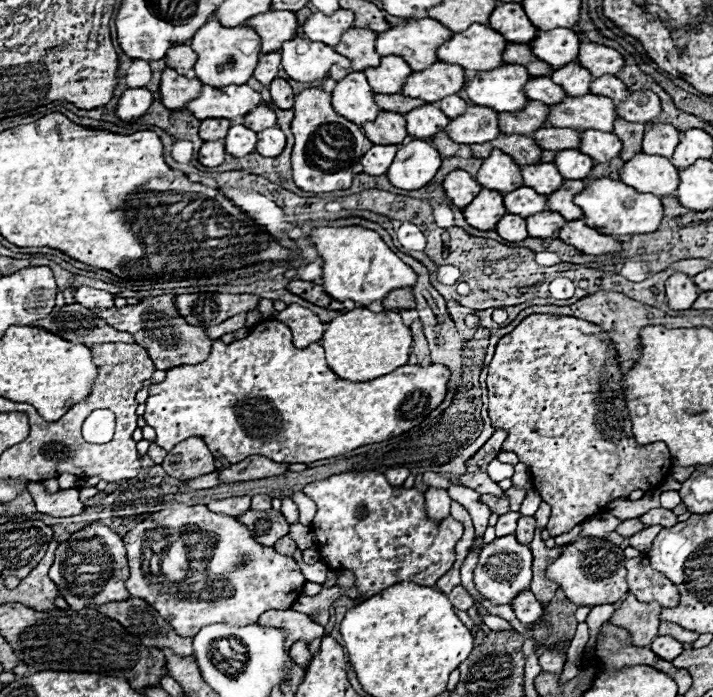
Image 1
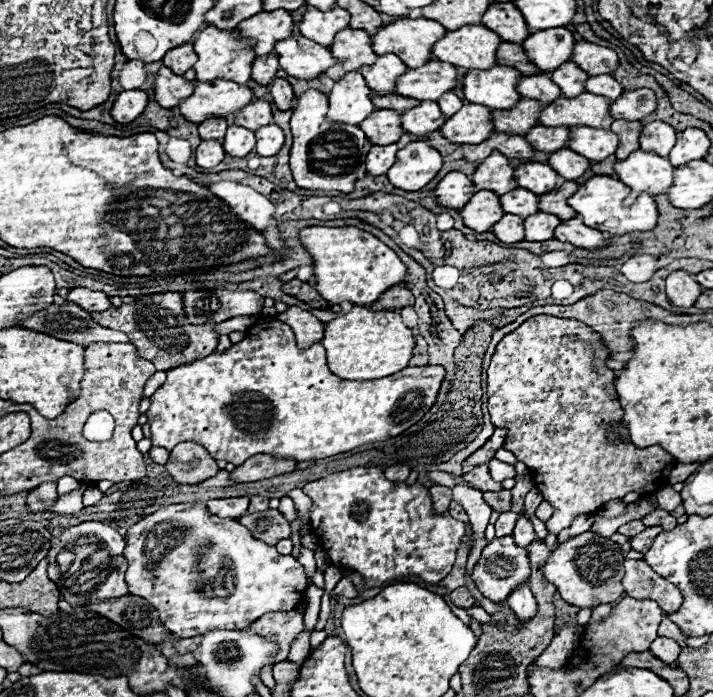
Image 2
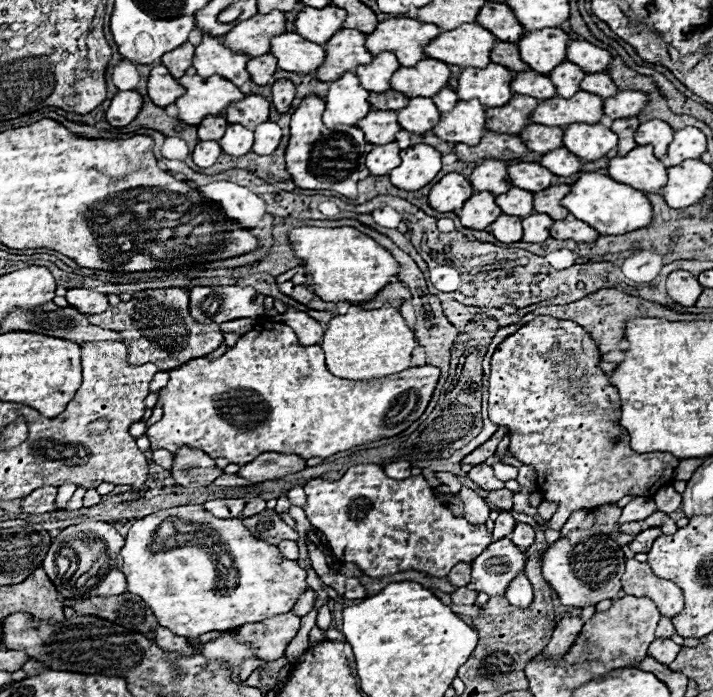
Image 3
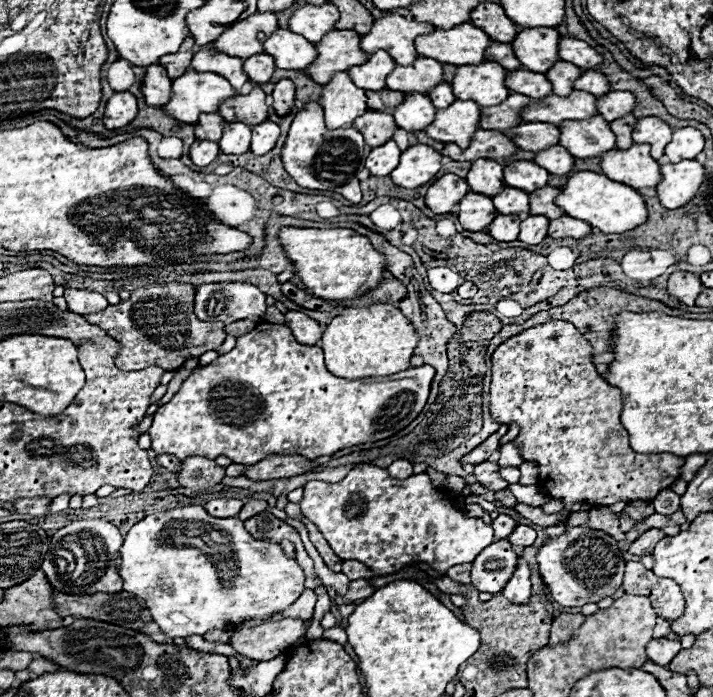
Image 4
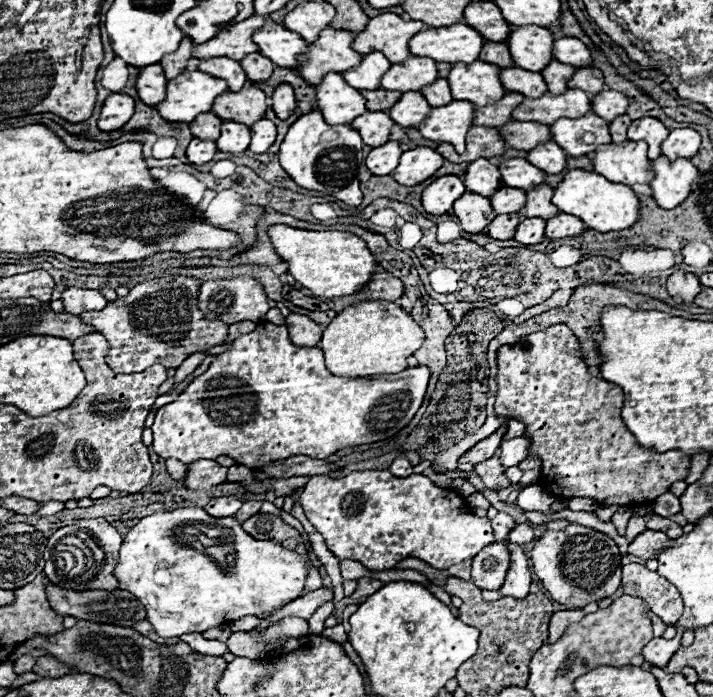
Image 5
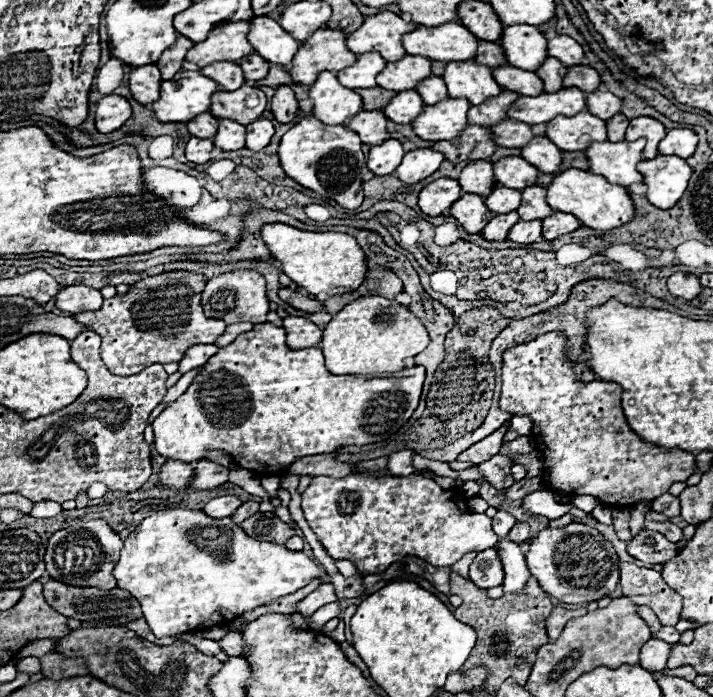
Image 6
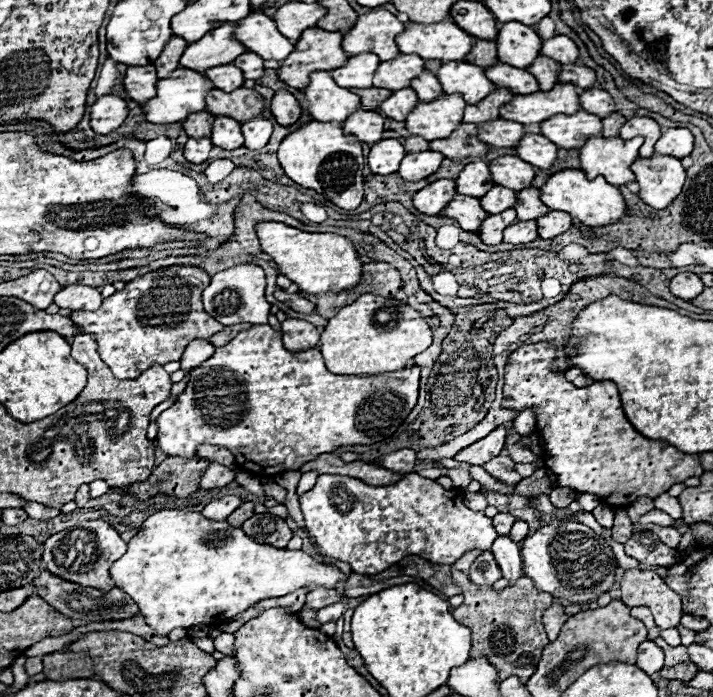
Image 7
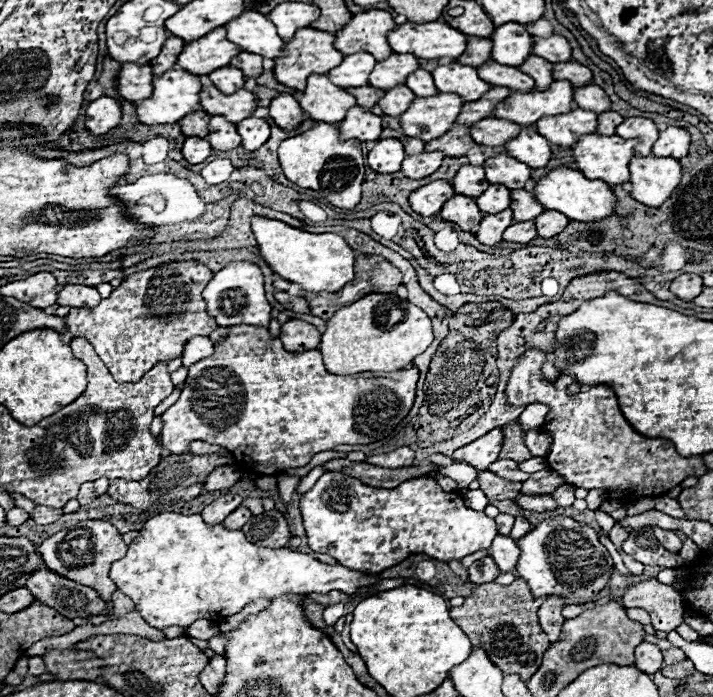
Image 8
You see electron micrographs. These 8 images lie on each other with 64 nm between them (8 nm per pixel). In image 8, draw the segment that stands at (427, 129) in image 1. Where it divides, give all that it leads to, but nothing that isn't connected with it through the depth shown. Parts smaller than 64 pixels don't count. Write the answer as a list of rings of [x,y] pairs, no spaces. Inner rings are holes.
[[[402,84],[402,86],[396,86],[392,90],[386,90],[386,94],[378,100],[378,106],[384,114],[398,118],[410,106],[412,98],[414,98],[412,90],[408,90],[408,86]]]

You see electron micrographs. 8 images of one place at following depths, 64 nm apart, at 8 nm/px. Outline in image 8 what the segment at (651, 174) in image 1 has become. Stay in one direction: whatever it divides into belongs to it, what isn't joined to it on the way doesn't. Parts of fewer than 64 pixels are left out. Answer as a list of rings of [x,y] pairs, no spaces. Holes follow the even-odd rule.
[[[584,134],[572,146],[572,158],[586,178],[622,184],[628,182],[628,158],[634,156],[636,142],[638,140],[624,140],[620,136]]]

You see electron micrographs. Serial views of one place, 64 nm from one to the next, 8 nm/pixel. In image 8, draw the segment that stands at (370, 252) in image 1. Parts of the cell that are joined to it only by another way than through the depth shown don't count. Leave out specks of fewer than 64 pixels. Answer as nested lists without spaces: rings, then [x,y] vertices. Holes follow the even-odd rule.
[[[264,216],[252,218],[252,232],[258,250],[272,272],[308,292],[336,292],[342,290],[346,282],[354,280],[354,252],[338,234],[312,234]]]

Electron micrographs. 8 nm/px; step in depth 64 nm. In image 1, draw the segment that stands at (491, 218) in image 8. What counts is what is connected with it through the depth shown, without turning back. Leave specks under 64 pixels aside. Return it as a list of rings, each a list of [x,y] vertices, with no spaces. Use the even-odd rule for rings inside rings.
[[[504,214],[504,218],[496,224],[496,232],[506,242],[520,242],[520,240],[528,238],[528,234],[526,234],[526,220],[516,216],[516,214]]]

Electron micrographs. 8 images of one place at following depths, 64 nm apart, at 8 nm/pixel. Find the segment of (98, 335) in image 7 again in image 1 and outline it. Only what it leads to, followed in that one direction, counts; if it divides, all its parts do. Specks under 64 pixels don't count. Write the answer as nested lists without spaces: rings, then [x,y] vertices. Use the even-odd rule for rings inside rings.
[[[162,294],[154,298],[144,298],[136,306],[124,306],[124,308],[114,306],[108,310],[94,310],[94,314],[106,320],[108,326],[130,332],[134,336],[134,342],[148,352],[158,370],[170,370],[172,366],[182,366],[188,362],[204,362],[204,358],[208,358],[212,350],[214,340],[208,338],[204,326],[190,326],[178,314],[174,300],[176,300],[174,294]]]

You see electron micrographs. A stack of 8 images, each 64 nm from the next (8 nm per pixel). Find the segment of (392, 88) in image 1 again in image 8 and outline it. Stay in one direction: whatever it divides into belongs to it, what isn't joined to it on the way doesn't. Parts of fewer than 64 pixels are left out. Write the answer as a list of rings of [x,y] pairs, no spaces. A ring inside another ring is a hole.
[[[358,52],[350,54],[342,60],[340,66],[328,72],[328,78],[340,86],[340,88],[358,88],[368,84],[368,74],[372,72],[372,66],[376,60],[368,52]]]

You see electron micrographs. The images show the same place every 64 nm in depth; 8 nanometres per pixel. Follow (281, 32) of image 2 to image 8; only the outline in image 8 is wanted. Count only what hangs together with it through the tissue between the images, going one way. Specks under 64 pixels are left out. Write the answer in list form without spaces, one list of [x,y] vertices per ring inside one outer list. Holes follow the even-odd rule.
[[[216,28],[204,38],[188,42],[180,52],[180,58],[176,60],[174,68],[188,70],[196,76],[208,76],[212,70],[228,66],[238,52],[240,48],[232,46],[232,42],[224,38],[224,28]]]

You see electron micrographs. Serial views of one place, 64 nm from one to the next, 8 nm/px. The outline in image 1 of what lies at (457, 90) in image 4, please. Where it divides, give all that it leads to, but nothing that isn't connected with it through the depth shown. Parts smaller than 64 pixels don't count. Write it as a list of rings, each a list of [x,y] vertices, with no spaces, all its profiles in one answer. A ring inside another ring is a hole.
[[[500,66],[490,72],[476,72],[476,76],[466,82],[466,92],[478,106],[488,106],[496,112],[516,112],[528,102],[522,92],[528,76],[522,66]]]

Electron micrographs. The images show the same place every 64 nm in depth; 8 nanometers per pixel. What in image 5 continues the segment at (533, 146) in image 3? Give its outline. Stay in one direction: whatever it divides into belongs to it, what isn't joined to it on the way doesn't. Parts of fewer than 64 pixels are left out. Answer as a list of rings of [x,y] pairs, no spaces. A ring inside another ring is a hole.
[[[508,122],[500,126],[498,132],[506,146],[516,150],[532,150],[532,146],[552,140],[550,128],[540,126],[538,122]]]

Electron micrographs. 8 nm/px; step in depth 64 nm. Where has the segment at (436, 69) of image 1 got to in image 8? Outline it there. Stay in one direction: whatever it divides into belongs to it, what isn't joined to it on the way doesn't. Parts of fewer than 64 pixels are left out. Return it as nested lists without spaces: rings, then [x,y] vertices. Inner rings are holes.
[[[390,54],[386,60],[376,62],[368,84],[374,88],[390,90],[404,84],[404,78],[418,68],[418,58],[412,54]]]

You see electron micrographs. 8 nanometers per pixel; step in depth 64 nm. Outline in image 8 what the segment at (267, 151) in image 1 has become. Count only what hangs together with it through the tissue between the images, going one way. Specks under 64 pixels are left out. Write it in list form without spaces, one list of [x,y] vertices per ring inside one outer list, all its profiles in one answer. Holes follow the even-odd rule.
[[[248,116],[242,122],[236,124],[238,134],[242,136],[242,148],[246,148],[248,152],[258,150],[270,136],[270,126],[264,118],[256,118],[256,116]]]

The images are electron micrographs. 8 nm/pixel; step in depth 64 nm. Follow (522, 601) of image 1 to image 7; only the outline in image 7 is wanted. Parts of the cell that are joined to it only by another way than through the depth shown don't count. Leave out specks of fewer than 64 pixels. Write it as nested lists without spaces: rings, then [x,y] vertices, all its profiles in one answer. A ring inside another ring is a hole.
[[[508,536],[504,538],[496,538],[496,542],[492,544],[490,550],[504,574],[504,578],[512,580],[510,584],[514,584],[518,578],[522,578],[522,558],[520,558],[520,548],[516,542],[512,542]]]

